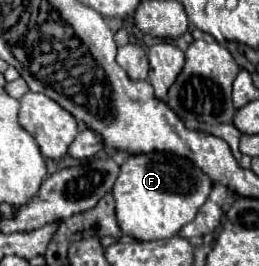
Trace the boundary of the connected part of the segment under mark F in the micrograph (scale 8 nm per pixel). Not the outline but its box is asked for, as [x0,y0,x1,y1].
[111,153,211,241]

